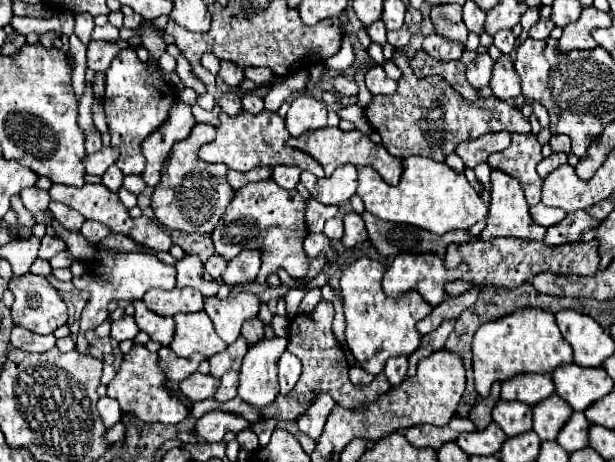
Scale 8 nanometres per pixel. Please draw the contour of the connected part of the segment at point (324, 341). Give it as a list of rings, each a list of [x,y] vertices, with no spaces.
[[[319,301],[319,305],[311,313],[301,313],[289,323],[287,351],[293,353],[303,363],[303,373],[301,373],[301,377],[299,377],[299,381],[297,381],[297,385],[291,393],[275,397],[275,401],[271,405],[263,407],[263,409],[255,409],[253,405],[247,405],[245,401],[241,401],[241,397],[233,397],[231,401],[221,403],[219,409],[237,413],[237,415],[245,417],[249,423],[257,423],[257,421],[263,421],[267,417],[297,419],[301,413],[305,413],[309,401],[317,393],[329,393],[337,403],[345,405],[345,407],[359,407],[359,405],[371,403],[375,397],[389,391],[391,383],[387,381],[385,373],[379,373],[377,383],[369,383],[369,385],[353,385],[349,381],[349,365],[347,365],[347,359],[345,359],[343,347],[339,345],[339,341],[335,339],[335,335],[331,331],[333,315],[335,315],[333,305],[329,301]]]

